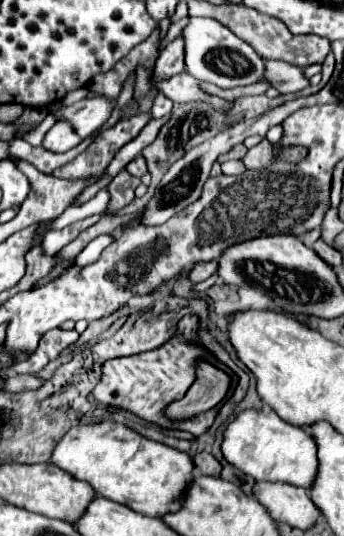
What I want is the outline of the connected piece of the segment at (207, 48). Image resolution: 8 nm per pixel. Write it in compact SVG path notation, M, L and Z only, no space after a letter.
M190 18L190 24L184 28L186 42L186 70L204 82L212 82L220 88L236 88L256 84L264 76L264 58L260 58L250 44L228 32L222 24L210 18Z

